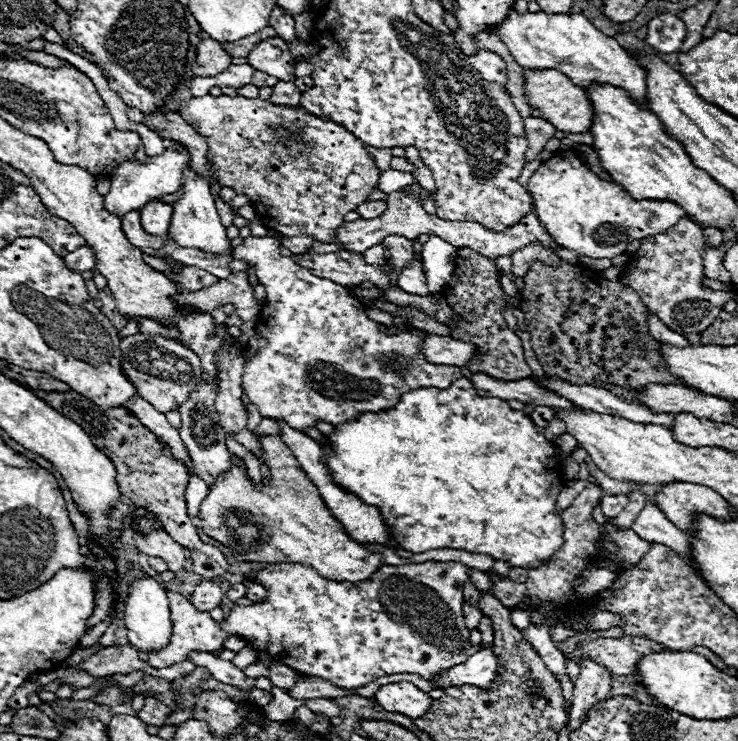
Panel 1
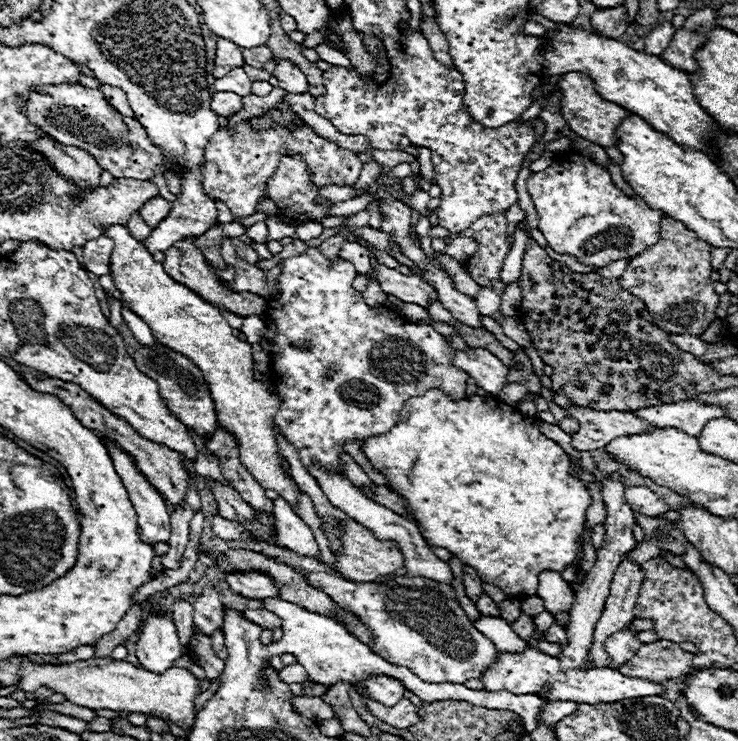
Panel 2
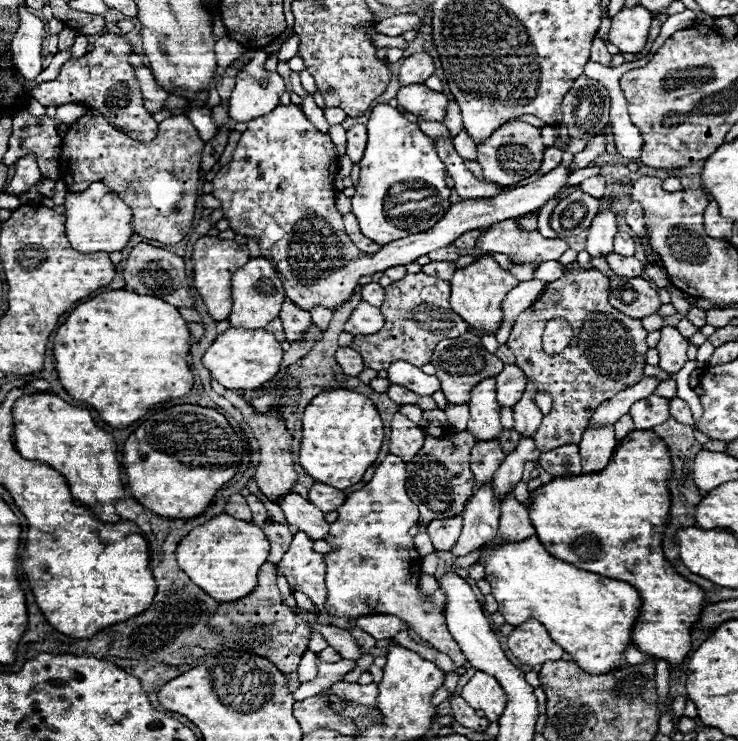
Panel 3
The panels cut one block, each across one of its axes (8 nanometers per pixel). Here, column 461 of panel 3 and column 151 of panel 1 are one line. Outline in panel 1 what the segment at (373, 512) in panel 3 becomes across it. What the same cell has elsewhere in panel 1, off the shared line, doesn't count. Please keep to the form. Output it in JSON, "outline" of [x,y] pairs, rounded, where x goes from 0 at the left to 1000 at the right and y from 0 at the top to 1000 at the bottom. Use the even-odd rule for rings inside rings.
{"outline":[[[583,756],[545,764],[520,761],[501,780],[482,788],[442,783],[431,777],[425,767],[412,761],[366,761],[350,769],[347,780],[360,794],[360,807],[355,812],[341,812],[341,818],[320,815],[301,839],[287,837],[282,826],[268,826],[252,804],[228,799],[233,858],[228,874],[201,880],[201,896],[206,901],[228,901],[252,891],[255,880],[287,880],[301,874],[304,864],[312,858],[331,858],[336,872],[341,872],[347,880],[369,885],[409,912],[428,912],[463,931],[482,931],[528,910],[566,910],[583,918],[596,904],[626,896],[645,880],[637,877],[634,848],[626,831],[626,794],[634,785],[634,767],[623,758]]]}

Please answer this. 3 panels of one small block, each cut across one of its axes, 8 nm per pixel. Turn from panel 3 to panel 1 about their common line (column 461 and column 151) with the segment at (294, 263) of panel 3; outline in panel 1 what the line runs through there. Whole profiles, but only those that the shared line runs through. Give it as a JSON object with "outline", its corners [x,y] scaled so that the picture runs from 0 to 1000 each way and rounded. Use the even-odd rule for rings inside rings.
{"outline":[[[201,273],[195,281],[190,281],[190,294],[195,313],[203,318],[225,321],[233,300],[233,278],[220,273]]]}

